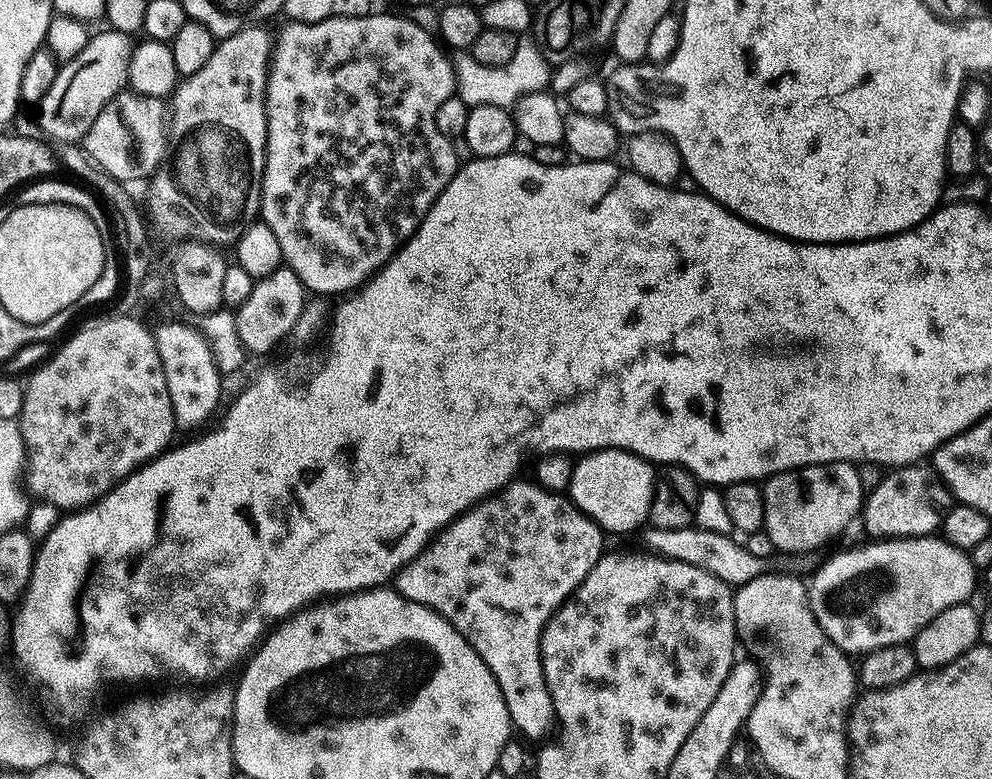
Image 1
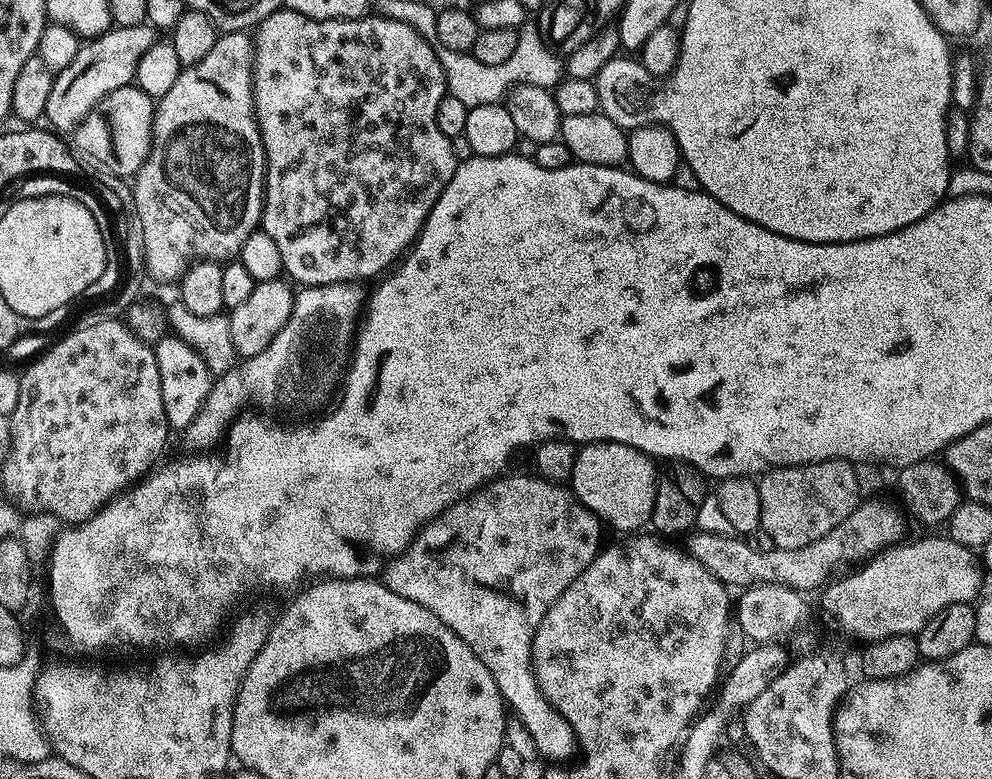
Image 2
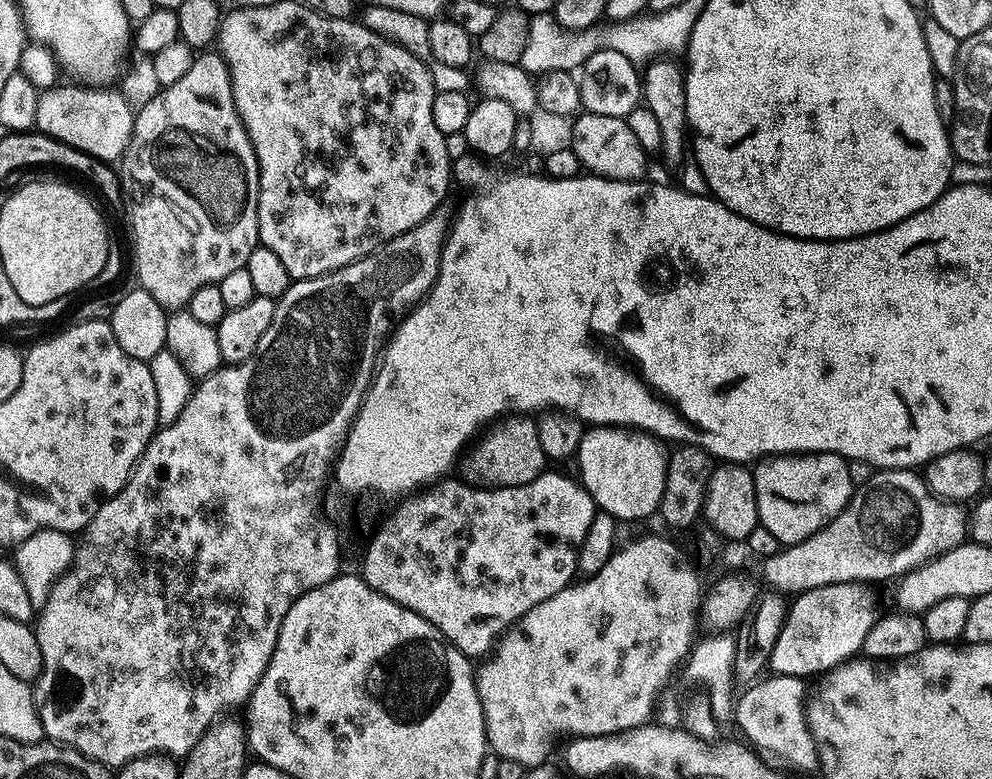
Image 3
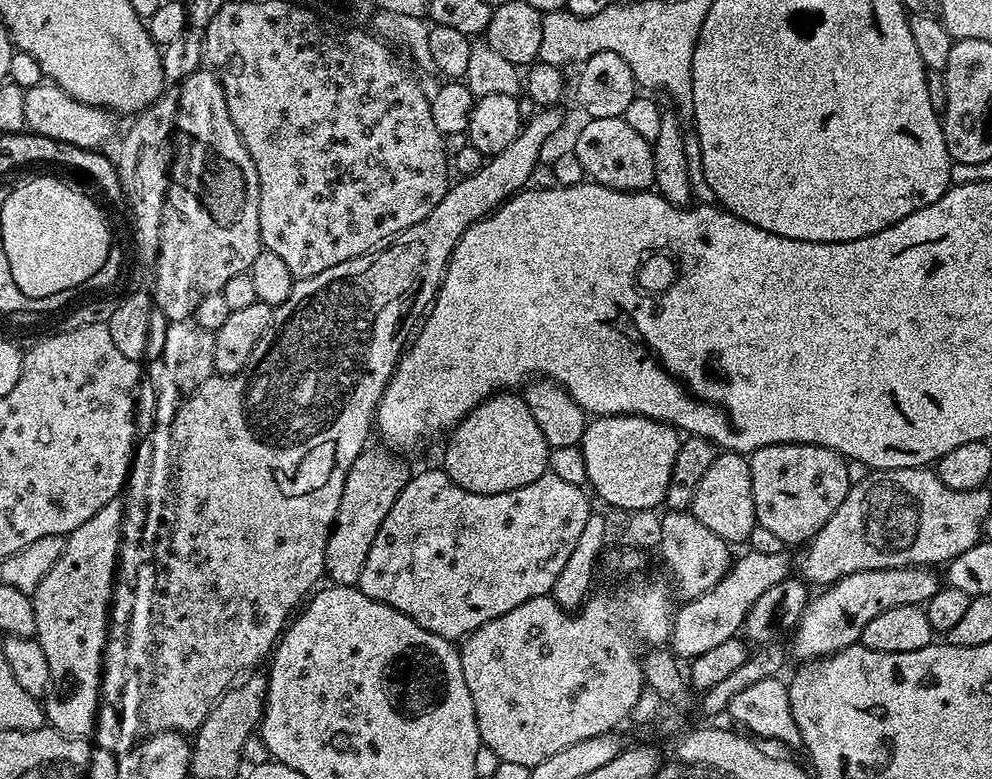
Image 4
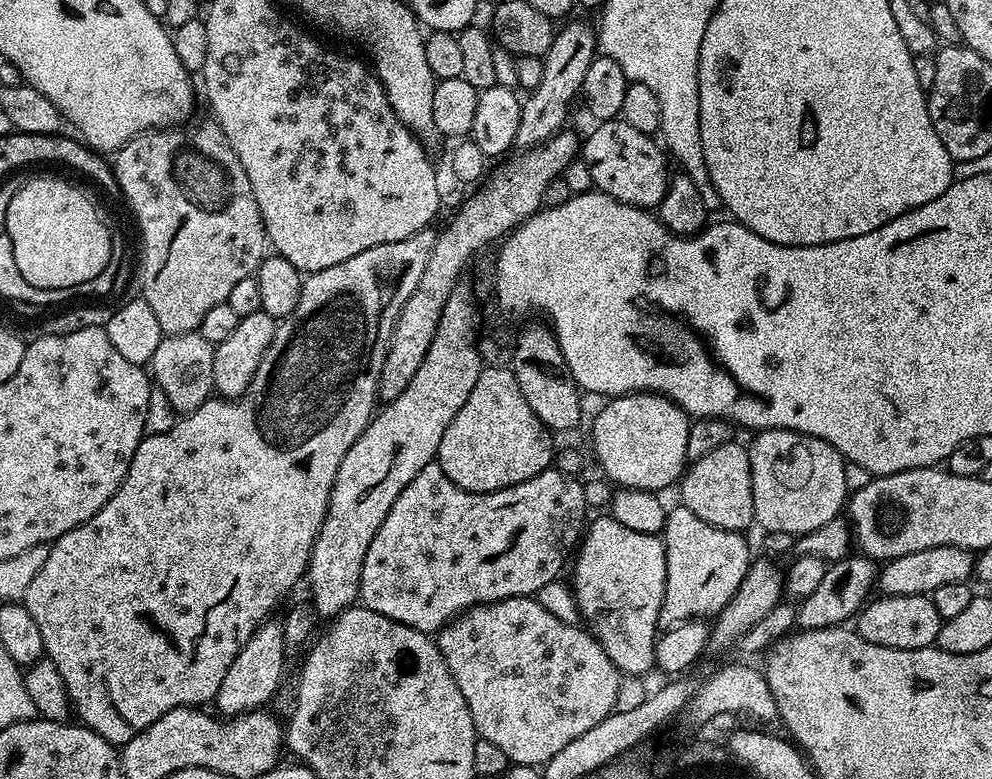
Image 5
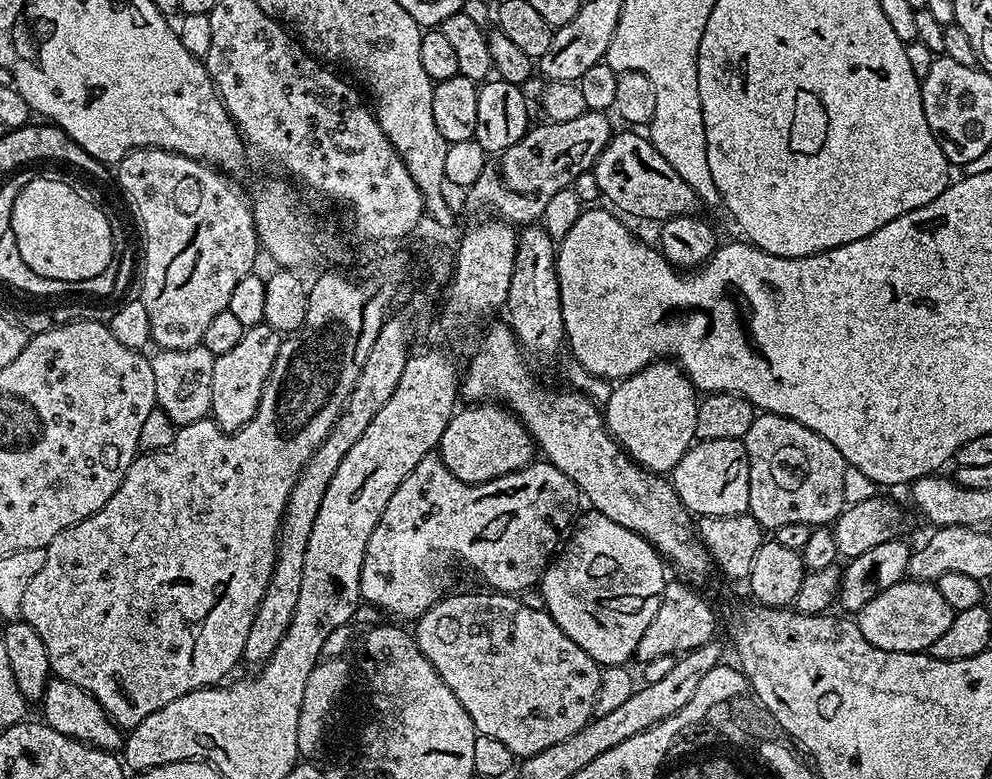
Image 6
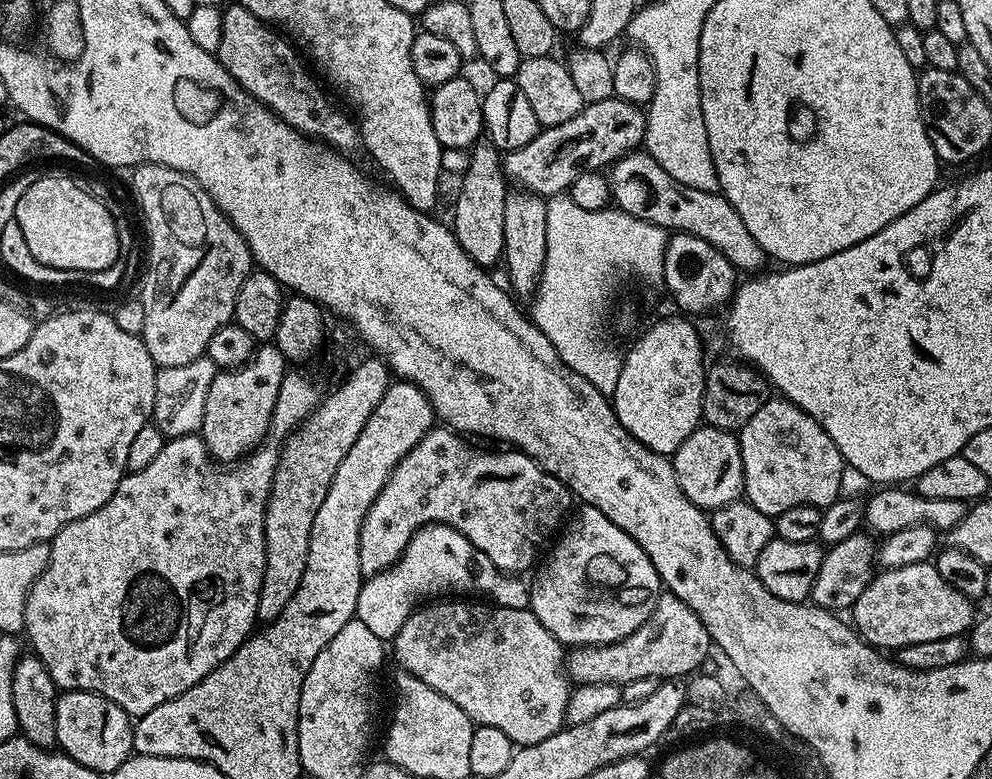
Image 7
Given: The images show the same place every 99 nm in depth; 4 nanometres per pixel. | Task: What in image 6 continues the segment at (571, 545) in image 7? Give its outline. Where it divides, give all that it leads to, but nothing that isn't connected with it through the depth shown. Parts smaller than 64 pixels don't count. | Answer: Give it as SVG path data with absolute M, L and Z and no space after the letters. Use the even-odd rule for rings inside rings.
M588 510L583 516L584 513L571 529L558 555L548 565L539 582L538 593L544 599L544 611L554 618L554 622L558 622L558 626L562 626L562 634L566 634L570 642L582 646L582 650L586 650L586 654L590 654L590 658L594 658L598 665L624 666L629 663L628 659L631 661L635 657L638 642L642 642L642 634L646 634L646 626L655 620L668 583L666 564L656 548L650 546L650 542L626 530L626 526L610 522L606 514Z

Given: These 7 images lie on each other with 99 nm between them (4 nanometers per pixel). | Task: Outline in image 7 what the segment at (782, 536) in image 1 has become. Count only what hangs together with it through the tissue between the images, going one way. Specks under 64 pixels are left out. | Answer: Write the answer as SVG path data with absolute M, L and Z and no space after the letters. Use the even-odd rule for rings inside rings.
M769 398L746 422L746 426L738 433L740 449L742 450L742 470L744 471L743 495L748 503L753 504L762 514L775 517L782 514L782 510L790 510L792 506L814 506L826 509L834 501L841 499L842 470L844 469L844 455L834 446L830 434L822 430L810 414L806 414L794 402L783 398Z

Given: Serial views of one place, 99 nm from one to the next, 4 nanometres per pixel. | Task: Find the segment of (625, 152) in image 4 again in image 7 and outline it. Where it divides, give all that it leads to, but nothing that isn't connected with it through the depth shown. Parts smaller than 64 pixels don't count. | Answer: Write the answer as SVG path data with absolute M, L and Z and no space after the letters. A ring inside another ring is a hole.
M643 150L627 152L610 168L610 196L615 207L626 214L634 214L634 218L642 218L646 222L654 222L654 226L662 226L669 233L685 232L694 234L694 238L702 238L710 242L741 273L756 274L766 263L762 246L754 242L754 234L746 230L746 222L738 218L738 210L730 206L730 202L720 192L694 190L694 186L682 186L675 178L670 178L658 162Z

